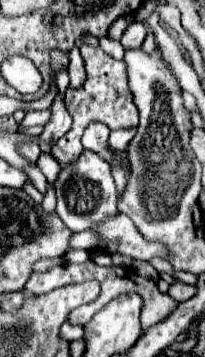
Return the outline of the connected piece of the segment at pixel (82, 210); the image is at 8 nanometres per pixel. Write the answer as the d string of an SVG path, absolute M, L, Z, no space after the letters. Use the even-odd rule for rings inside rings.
M85 150L75 164L63 168L59 180L55 182L55 192L57 192L57 214L65 222L65 226L73 232L89 230L101 224L105 218L117 214L117 188L111 176L111 168L95 152Z

